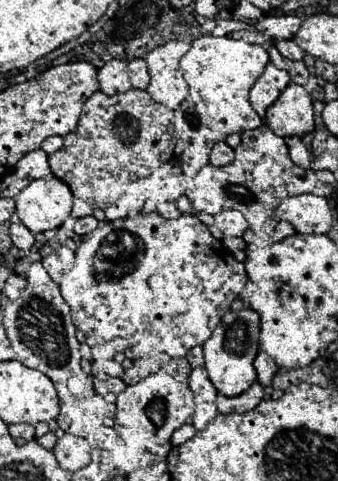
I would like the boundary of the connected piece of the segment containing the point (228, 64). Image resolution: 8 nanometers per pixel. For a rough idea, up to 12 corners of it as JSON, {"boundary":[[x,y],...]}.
{"boundary":[[193,39],[175,109],[181,167],[193,177],[217,141],[255,129],[249,89],[265,45]]}

